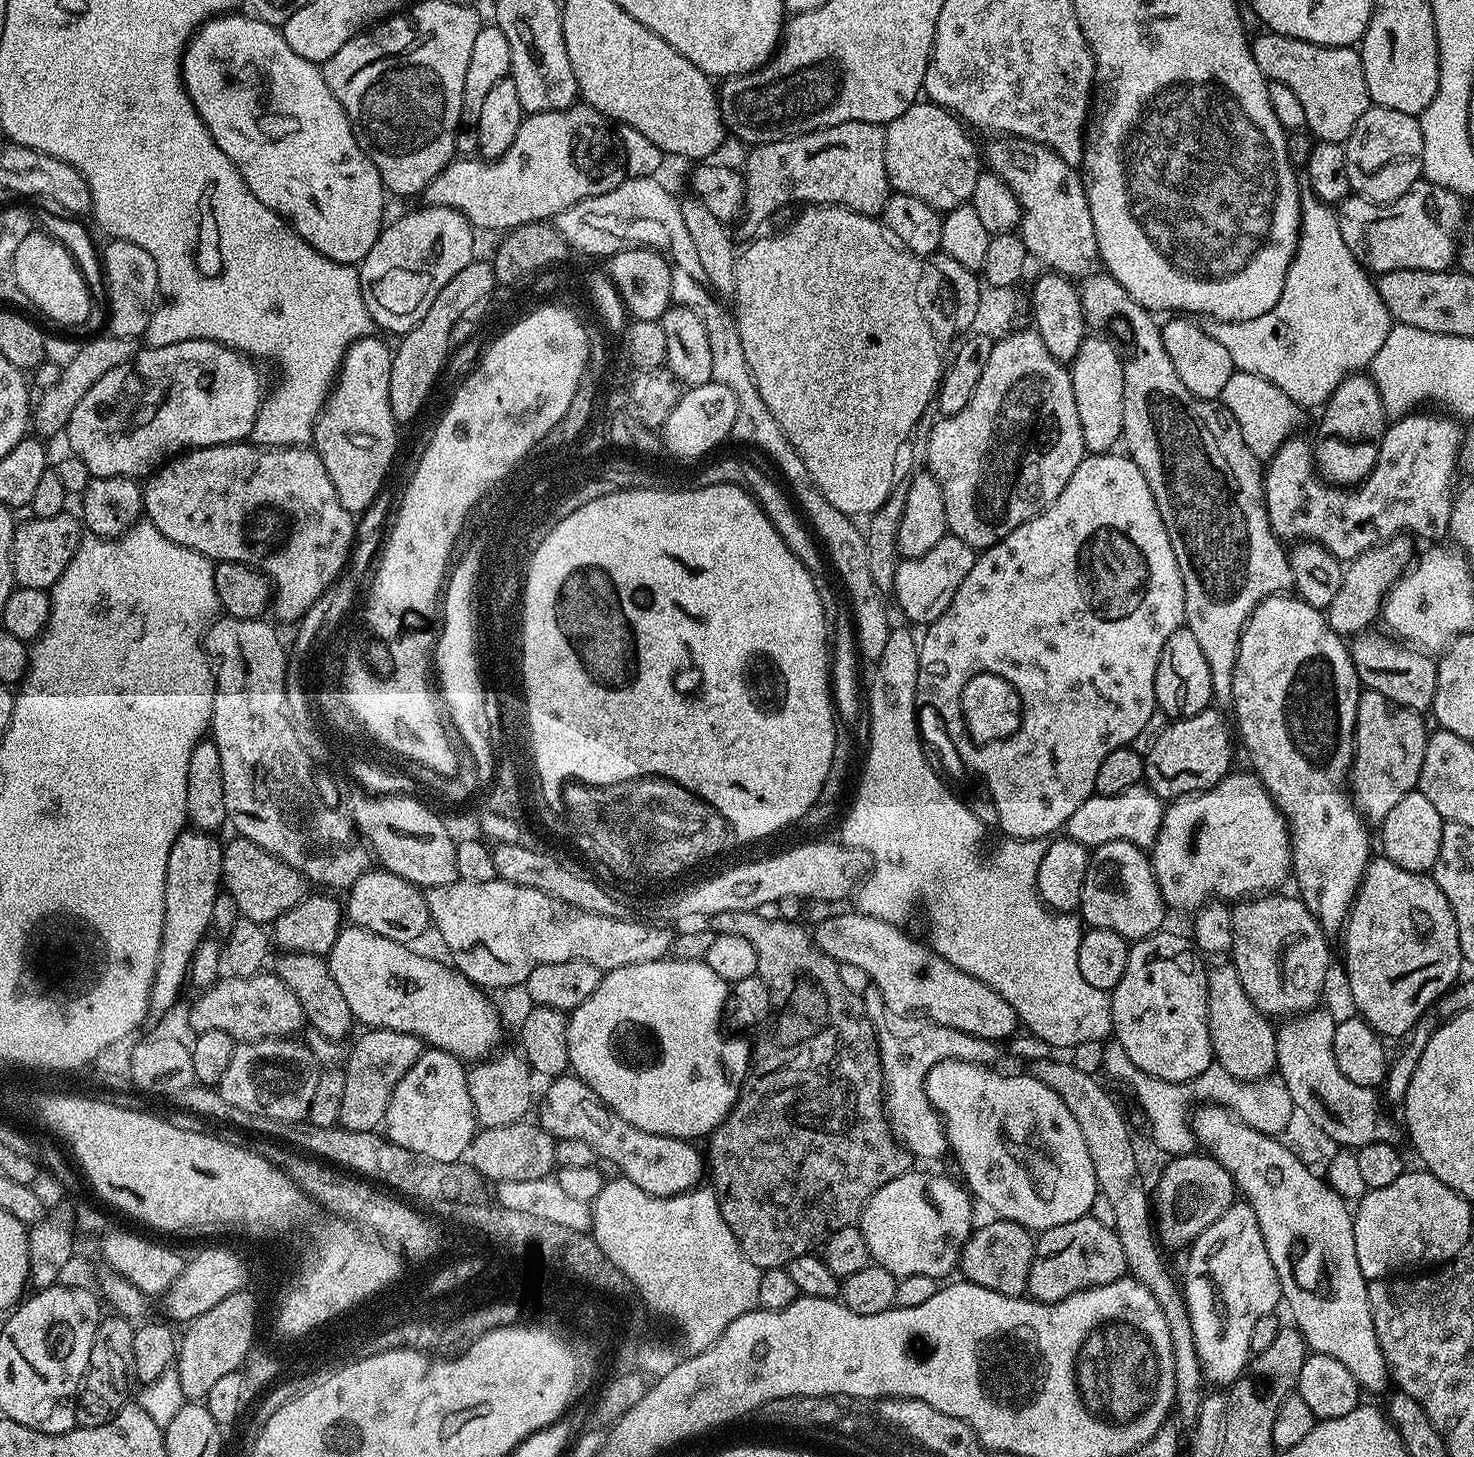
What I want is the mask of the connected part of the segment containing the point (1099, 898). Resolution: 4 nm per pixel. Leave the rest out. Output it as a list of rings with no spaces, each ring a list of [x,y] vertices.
[[[1125,840],[1091,849],[1078,912],[1088,928],[1114,930],[1114,934],[1122,934],[1130,942],[1161,931],[1165,927],[1166,905],[1154,878],[1149,853]]]

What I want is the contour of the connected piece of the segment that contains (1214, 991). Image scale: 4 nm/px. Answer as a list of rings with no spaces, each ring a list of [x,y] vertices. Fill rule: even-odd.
[[[1230,962],[1217,968],[1209,967],[1208,973],[1208,1033],[1212,1043],[1215,1063],[1235,1080],[1263,1080],[1277,1071],[1276,1028],[1269,1017],[1261,1014],[1254,1002],[1242,990],[1242,978]]]

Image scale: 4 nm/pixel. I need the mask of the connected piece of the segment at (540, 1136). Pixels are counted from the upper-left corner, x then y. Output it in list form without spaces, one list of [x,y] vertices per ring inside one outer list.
[[[521,1122],[512,1124],[509,1127],[494,1127],[481,1129],[472,1142],[470,1149],[471,1165],[481,1177],[492,1179],[492,1182],[504,1183],[506,1181],[530,1181],[546,1177],[553,1173],[556,1163],[556,1140],[555,1137],[549,1135],[544,1128],[537,1123]]]

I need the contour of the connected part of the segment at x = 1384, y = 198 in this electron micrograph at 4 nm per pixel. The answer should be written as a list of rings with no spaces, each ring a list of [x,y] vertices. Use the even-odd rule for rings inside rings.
[[[1370,106],[1354,126],[1350,138],[1343,143],[1346,154],[1346,174],[1350,174],[1350,186],[1357,196],[1365,196],[1379,204],[1389,204],[1398,199],[1415,180],[1421,179],[1422,130],[1417,117],[1402,114],[1402,110],[1390,110]]]

